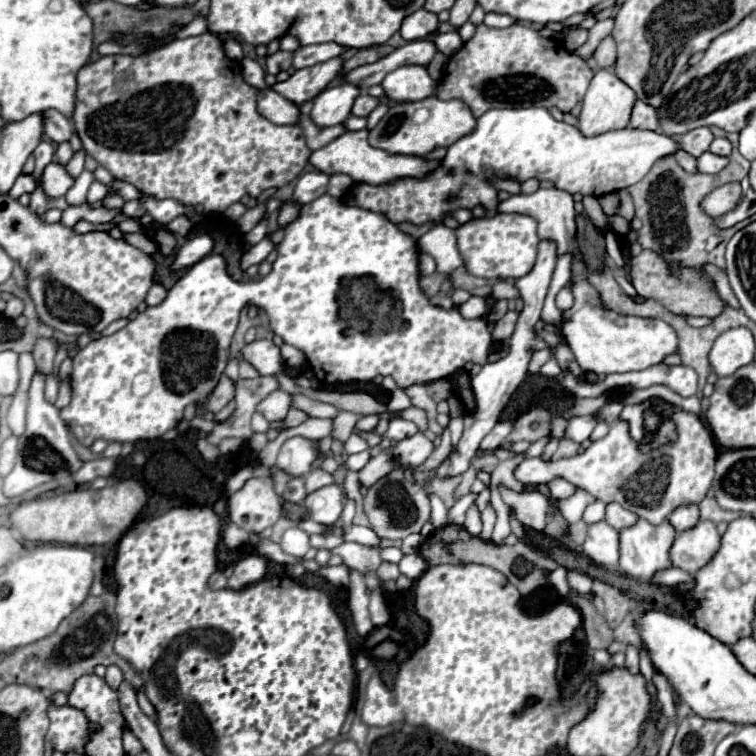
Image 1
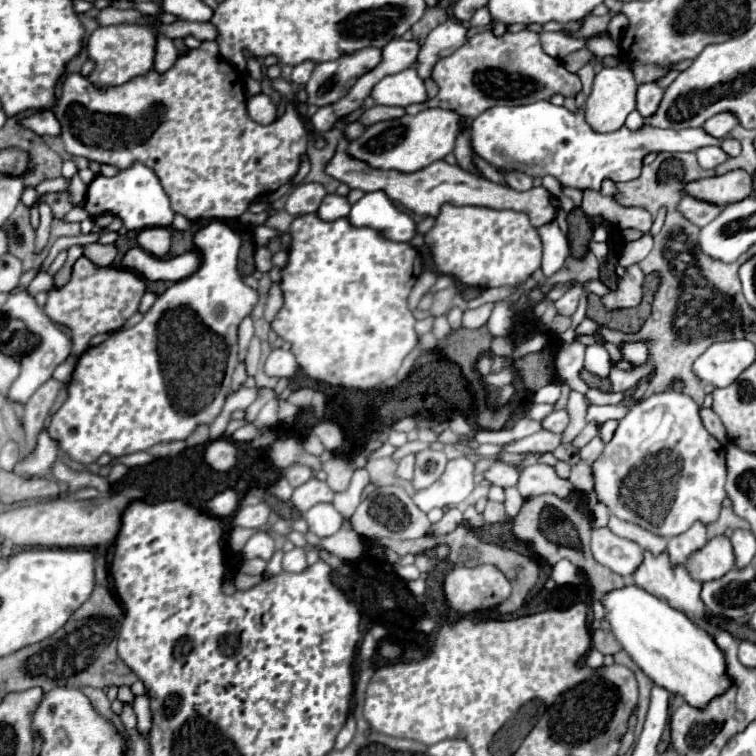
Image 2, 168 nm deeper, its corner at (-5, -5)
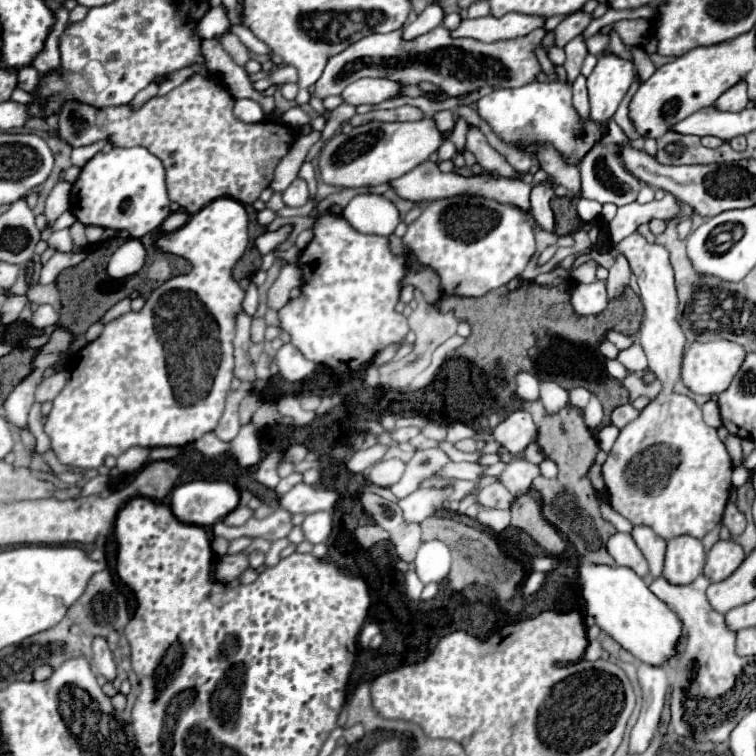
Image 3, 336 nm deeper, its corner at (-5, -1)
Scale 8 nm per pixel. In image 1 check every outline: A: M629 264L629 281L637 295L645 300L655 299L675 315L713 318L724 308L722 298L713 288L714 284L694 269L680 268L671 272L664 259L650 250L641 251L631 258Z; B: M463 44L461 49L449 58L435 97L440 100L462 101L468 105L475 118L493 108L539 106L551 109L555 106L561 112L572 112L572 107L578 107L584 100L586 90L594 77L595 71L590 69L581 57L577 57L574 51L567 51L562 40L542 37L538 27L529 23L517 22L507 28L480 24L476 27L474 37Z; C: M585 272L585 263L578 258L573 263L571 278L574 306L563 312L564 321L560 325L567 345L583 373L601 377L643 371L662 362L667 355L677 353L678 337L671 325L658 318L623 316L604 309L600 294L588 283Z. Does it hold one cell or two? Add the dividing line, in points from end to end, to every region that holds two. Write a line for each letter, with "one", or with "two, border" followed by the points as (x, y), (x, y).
A: one
B: one
C: one

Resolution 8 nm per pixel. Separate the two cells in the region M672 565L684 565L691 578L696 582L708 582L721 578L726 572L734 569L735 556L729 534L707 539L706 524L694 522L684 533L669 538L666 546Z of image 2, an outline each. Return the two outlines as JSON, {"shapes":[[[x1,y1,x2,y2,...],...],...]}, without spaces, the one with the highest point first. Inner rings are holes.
{"shapes":[[[694,522,684,533,669,538,666,553,669,553,672,565,685,565,692,553,700,550,707,543,706,524]],[[729,534,708,539,703,548,688,557,684,567,696,582,708,582,721,578,734,569,735,556]]]}

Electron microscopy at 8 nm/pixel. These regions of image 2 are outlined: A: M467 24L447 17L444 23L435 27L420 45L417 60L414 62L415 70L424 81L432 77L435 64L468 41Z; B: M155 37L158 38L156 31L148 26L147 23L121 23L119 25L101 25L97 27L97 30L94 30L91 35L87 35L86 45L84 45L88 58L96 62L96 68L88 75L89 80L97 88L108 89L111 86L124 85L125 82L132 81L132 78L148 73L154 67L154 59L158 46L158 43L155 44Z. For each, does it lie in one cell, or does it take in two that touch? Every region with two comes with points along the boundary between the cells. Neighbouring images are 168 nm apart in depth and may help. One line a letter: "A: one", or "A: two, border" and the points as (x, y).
A: one
B: one

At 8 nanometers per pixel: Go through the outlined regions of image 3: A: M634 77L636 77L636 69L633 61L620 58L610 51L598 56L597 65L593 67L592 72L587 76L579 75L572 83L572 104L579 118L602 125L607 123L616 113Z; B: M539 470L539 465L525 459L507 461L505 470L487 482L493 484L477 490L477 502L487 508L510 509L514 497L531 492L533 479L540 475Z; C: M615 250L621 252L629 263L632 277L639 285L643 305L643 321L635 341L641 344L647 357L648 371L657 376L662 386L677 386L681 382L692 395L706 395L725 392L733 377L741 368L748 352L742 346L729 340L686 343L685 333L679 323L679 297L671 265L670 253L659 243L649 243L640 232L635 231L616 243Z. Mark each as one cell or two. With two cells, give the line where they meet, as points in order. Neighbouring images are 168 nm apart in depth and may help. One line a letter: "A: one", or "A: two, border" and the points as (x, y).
A: two, border (586, 76), (585, 84), (589, 105), (589, 114), (587, 116), (590, 120)
B: two, border (494, 479), (498, 480), (514, 496)
C: two, border (687, 344), (681, 358), (678, 375), (679, 381)

